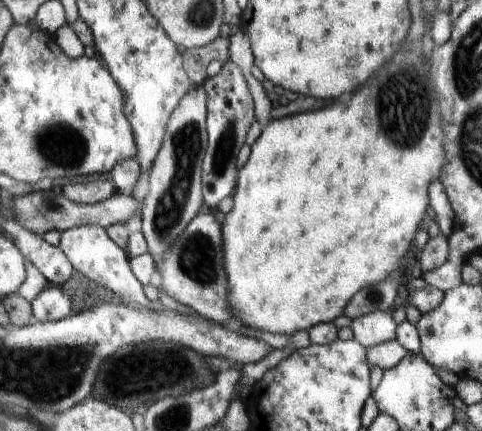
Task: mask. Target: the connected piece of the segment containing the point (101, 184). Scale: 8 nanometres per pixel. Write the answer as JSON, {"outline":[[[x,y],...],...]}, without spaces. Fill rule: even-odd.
{"outline":[[[96,180],[87,183],[68,183],[58,189],[71,202],[77,204],[95,204],[106,201],[117,193],[115,185],[110,181]]]}

